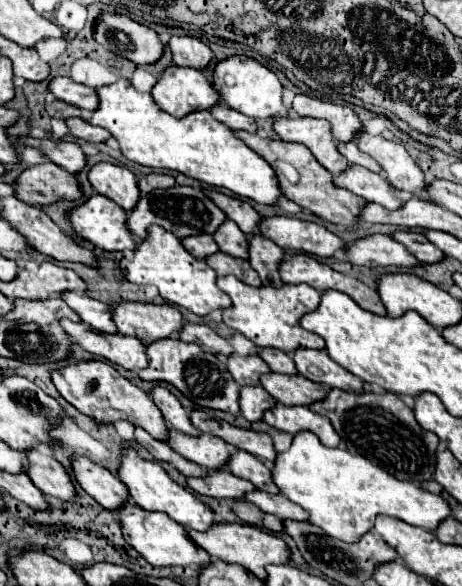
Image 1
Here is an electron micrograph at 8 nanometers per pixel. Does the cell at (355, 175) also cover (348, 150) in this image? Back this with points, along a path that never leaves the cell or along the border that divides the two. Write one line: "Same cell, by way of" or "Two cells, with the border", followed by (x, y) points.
Two cells, with the border (349, 164), (361, 165), (362, 167), (365, 167), (366, 169), (373, 171), (374, 173), (382, 173)

